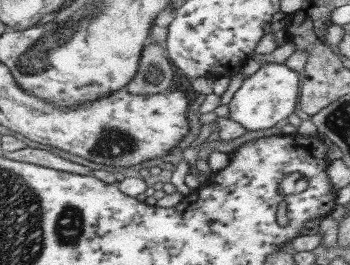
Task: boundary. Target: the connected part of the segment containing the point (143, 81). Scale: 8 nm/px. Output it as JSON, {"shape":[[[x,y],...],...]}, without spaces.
{"shape":[[[159,43],[145,46],[140,56],[138,72],[128,83],[130,94],[160,94],[169,91],[177,71]]]}

